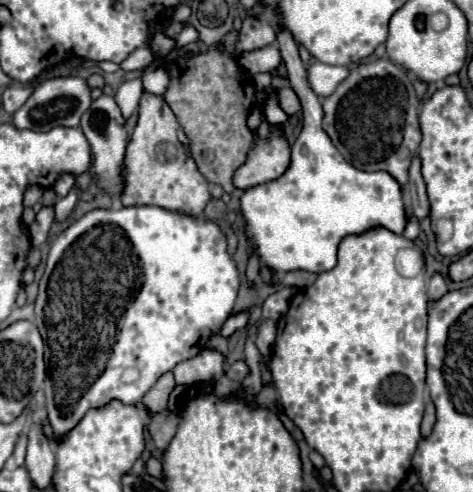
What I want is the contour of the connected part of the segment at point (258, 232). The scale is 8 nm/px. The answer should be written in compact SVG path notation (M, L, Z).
M276 23L276 41L288 69L290 87L302 101L304 127L294 143L288 171L280 179L246 189L240 199L242 213L246 217L250 245L270 269L324 273L334 267L338 243L346 235L364 233L372 227L386 227L402 235L408 225L406 203L400 183L386 171L360 171L340 155L320 125L322 107L308 85L306 67L298 55L298 43L280 23Z

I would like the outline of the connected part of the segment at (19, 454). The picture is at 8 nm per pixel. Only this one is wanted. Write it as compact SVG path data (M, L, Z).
M22 435L15 445L13 456L18 466L23 466L25 463L27 441L27 436Z

